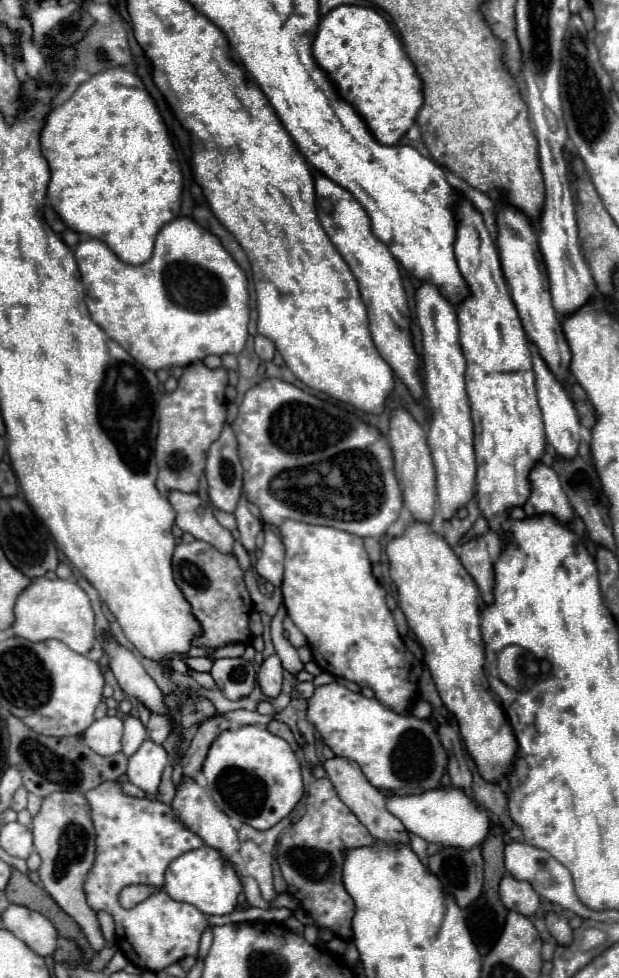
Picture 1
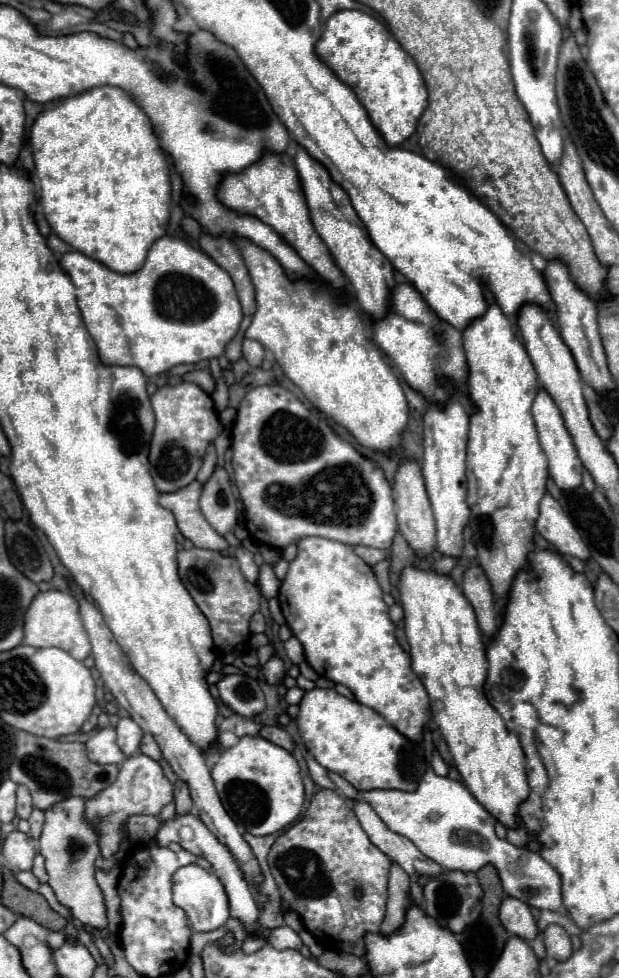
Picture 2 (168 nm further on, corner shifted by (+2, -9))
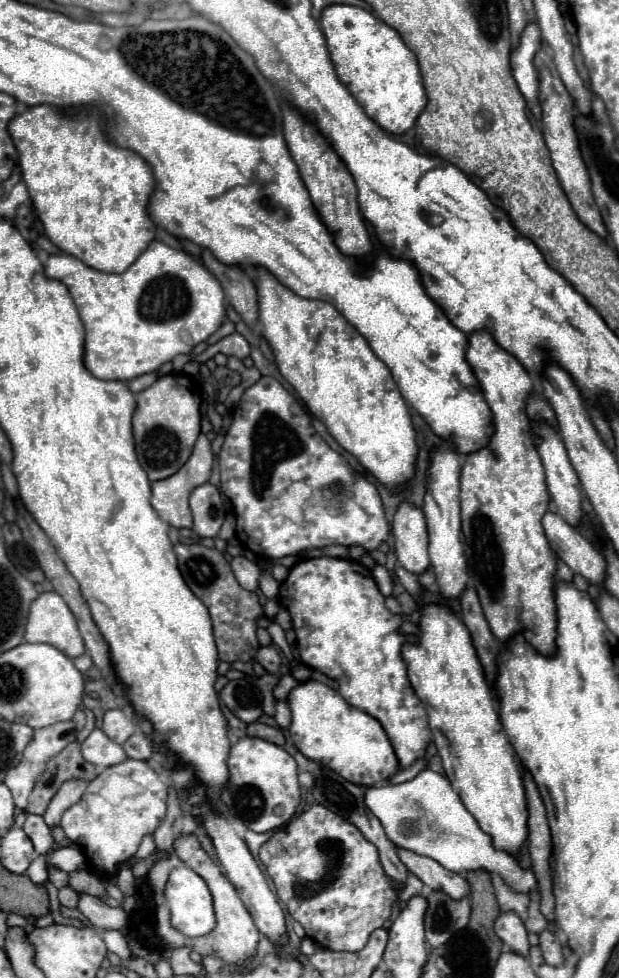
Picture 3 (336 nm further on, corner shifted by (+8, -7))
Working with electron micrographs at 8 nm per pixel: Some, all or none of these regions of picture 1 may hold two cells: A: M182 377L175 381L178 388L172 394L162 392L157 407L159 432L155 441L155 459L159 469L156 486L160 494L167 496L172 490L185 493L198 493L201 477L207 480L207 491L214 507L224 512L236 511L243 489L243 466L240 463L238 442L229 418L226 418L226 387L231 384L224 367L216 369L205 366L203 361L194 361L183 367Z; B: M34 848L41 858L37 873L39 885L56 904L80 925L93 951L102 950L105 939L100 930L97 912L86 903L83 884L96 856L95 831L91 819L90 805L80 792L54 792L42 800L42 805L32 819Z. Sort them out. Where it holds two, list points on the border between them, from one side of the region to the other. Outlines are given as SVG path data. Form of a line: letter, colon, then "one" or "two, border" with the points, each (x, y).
A: two, border (228, 420), (221, 427), (218, 437), (206, 451), (204, 475)
B: one

